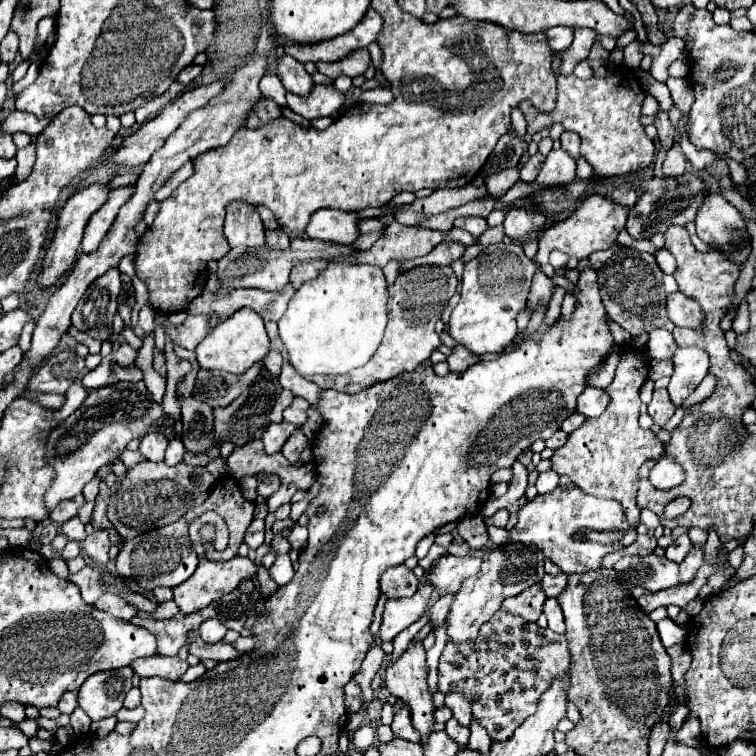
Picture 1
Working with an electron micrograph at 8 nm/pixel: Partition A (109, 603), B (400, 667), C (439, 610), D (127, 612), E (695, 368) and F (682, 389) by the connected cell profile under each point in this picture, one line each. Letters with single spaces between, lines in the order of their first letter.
A D
B
C
E F

